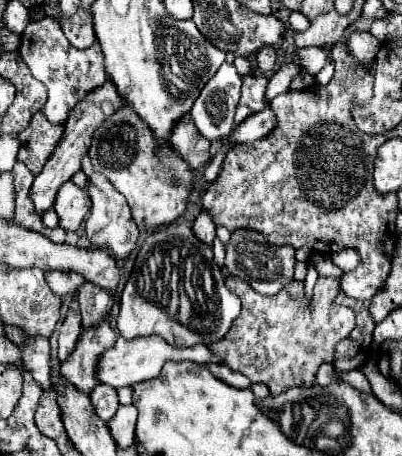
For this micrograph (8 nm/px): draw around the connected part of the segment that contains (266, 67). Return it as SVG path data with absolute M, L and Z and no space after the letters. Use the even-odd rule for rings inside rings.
M266 45L266 47L262 47L260 51L258 51L258 55L256 55L256 63L258 63L258 69L260 71L274 71L274 67L276 67L276 61L278 61L278 57L276 57L276 47L270 47L270 45Z

